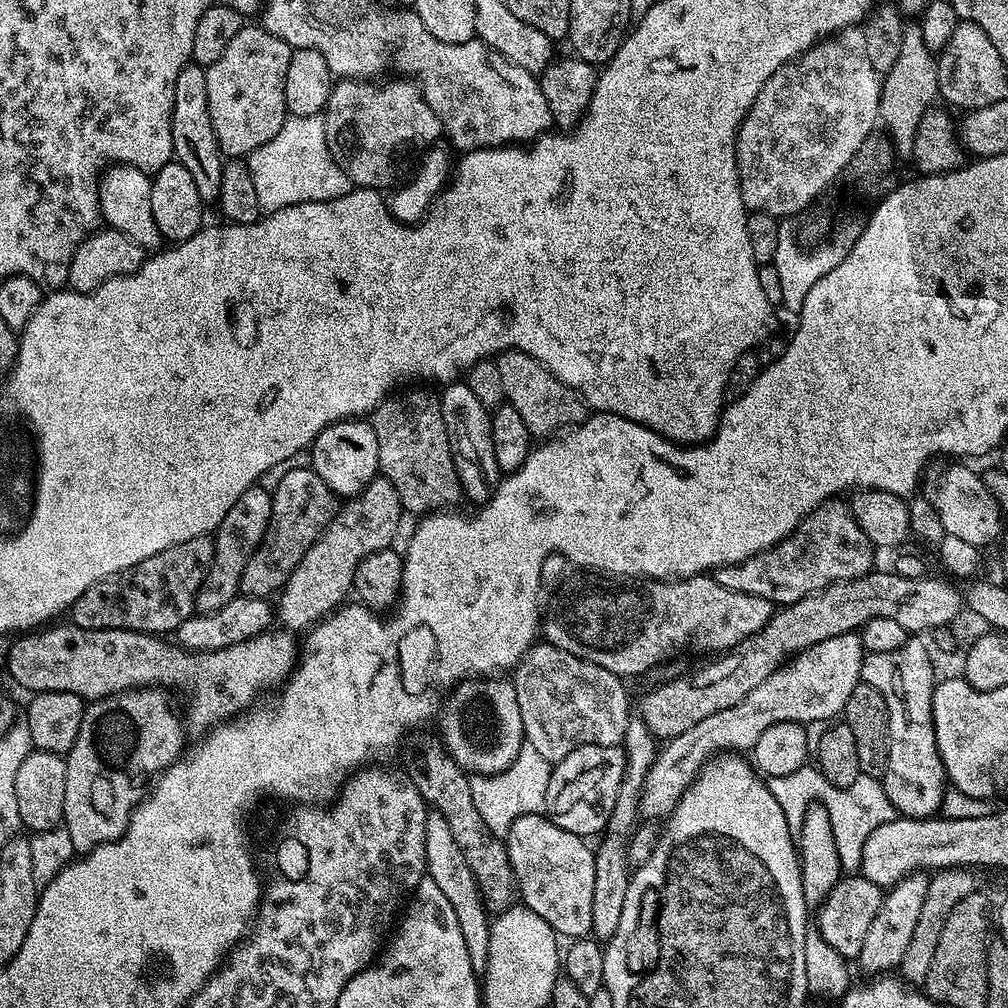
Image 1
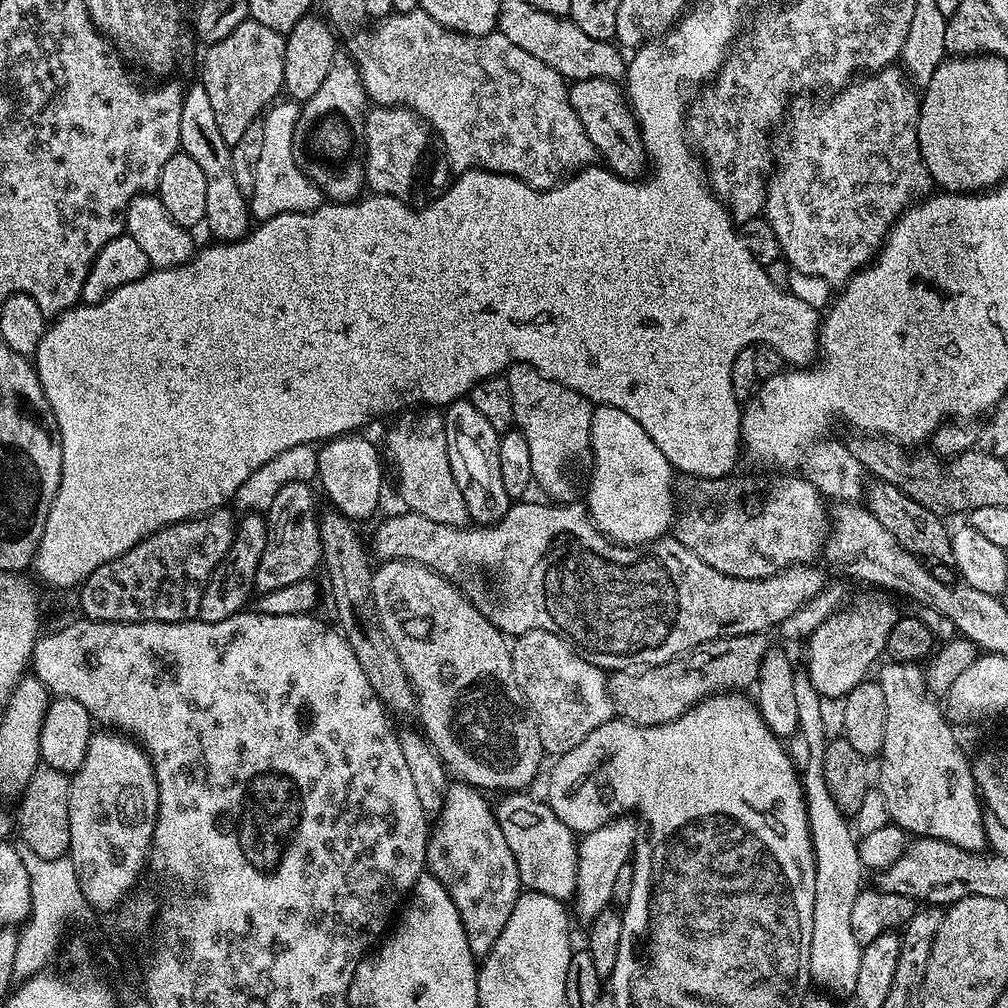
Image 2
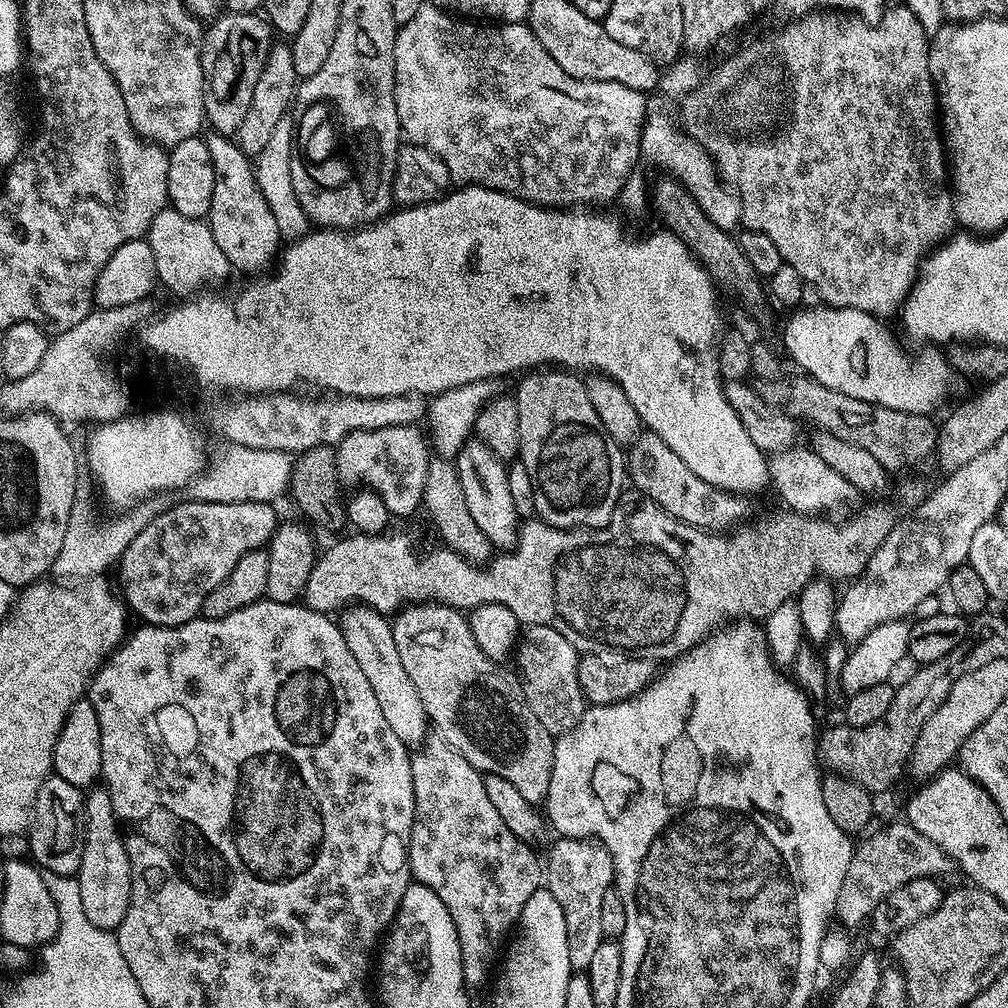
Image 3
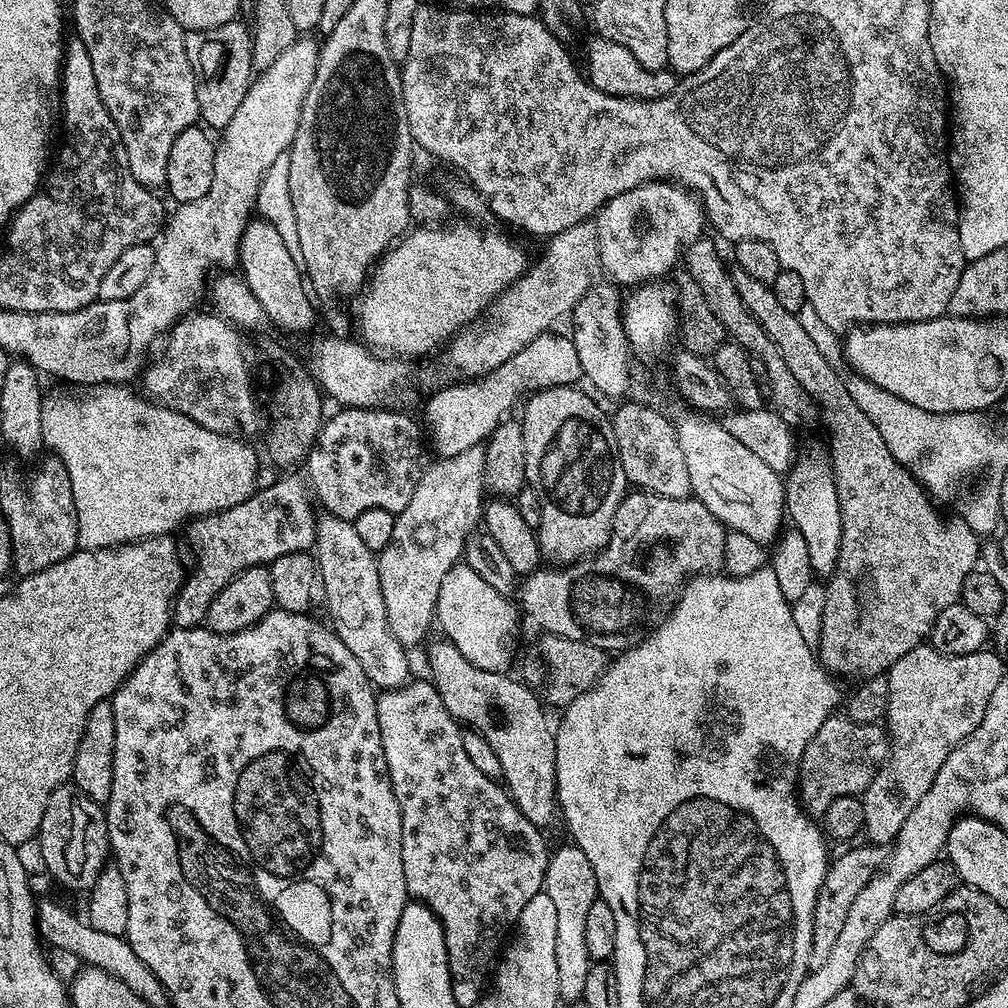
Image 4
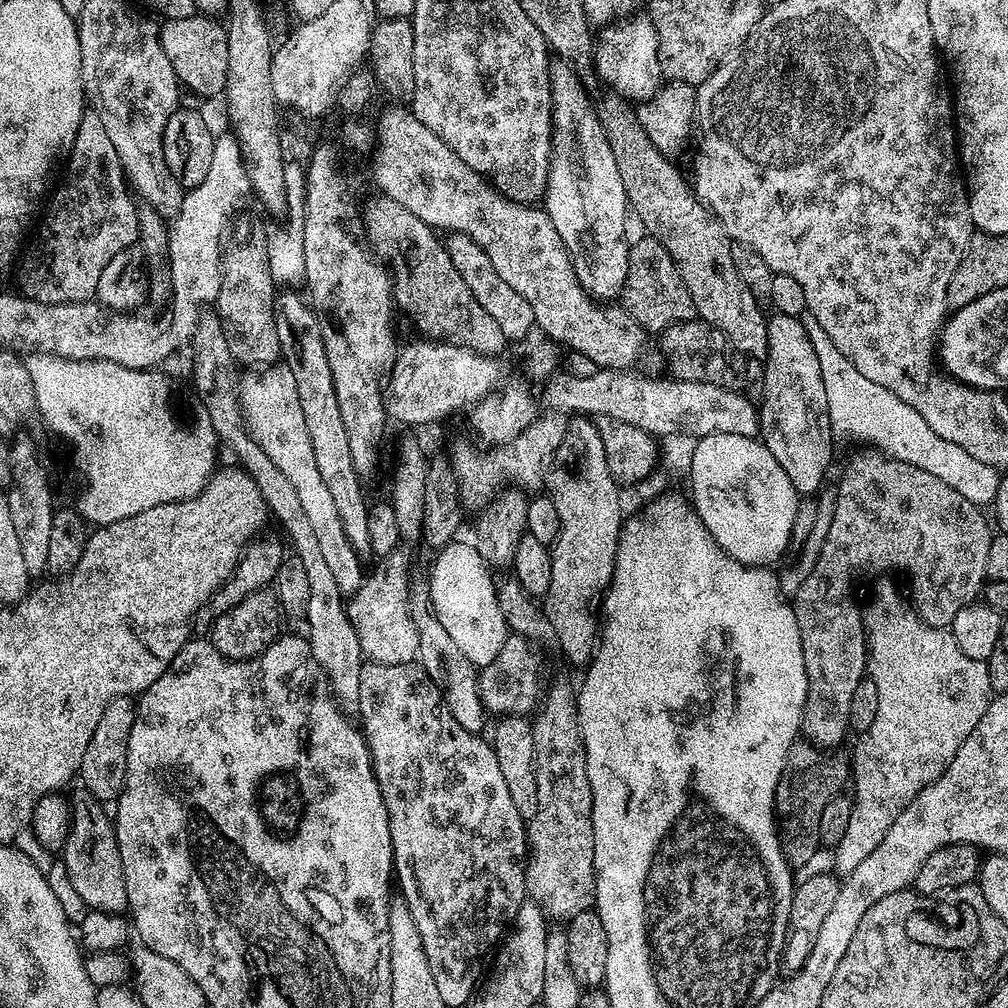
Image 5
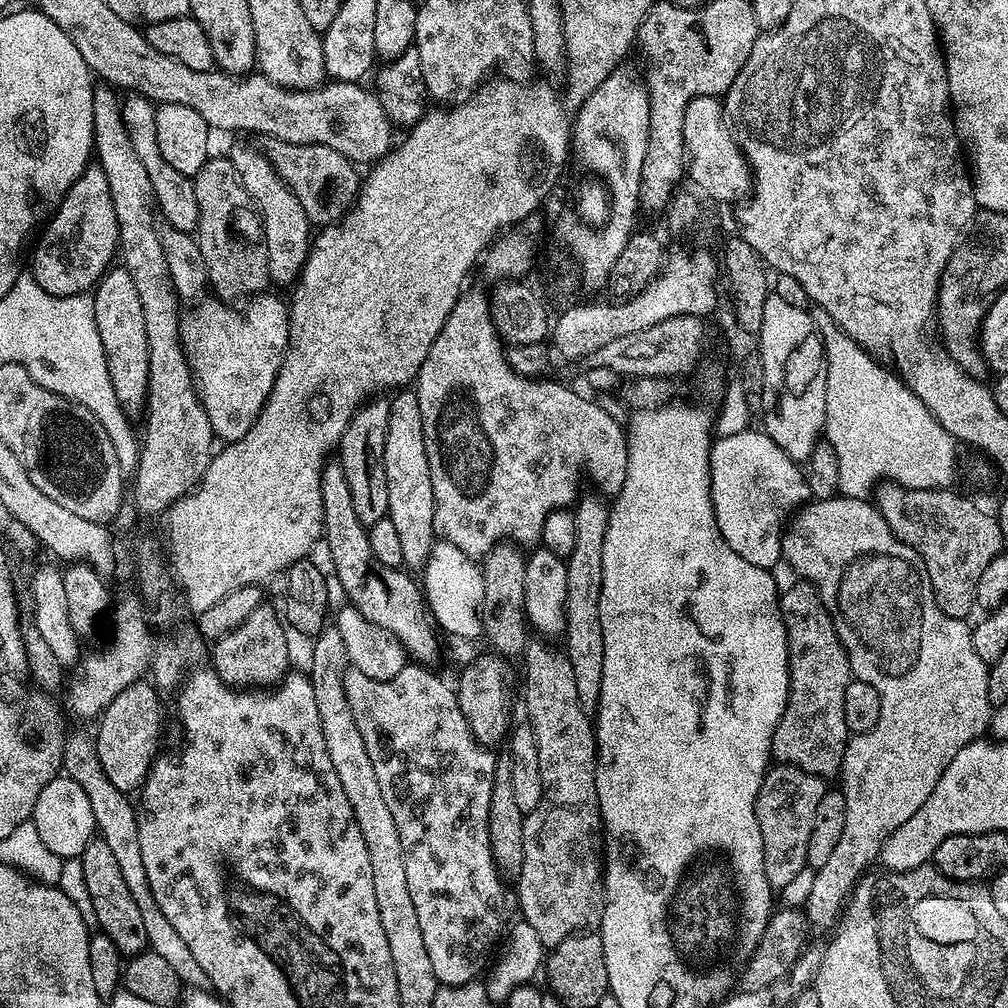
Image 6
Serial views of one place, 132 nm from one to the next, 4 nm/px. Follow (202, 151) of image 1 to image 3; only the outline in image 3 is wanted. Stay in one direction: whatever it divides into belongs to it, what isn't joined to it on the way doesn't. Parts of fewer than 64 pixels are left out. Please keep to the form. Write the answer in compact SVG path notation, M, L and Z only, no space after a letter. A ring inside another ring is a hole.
M215 130L209 133L206 139L210 158L214 162L216 181L214 182L214 194L210 198L210 210L206 217L207 226L214 234L214 242L218 242L222 254L226 254L226 258L232 263L237 273L263 273L273 267L282 248L278 221L270 211L270 202L262 198L262 190L256 181L253 161L241 150L235 139L221 136Z

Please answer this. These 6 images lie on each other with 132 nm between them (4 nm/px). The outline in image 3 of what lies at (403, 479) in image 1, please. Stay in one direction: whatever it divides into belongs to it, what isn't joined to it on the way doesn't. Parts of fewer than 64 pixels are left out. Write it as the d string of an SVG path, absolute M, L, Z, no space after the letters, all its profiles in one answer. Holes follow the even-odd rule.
M429 459L426 470L426 486L424 487L423 511L436 526L436 532L441 536L443 547L454 550L463 560L472 564L487 565L494 555L492 543L482 534L478 522L474 522L470 509L466 507L466 494L462 494L462 482L458 482L456 465L451 459Z

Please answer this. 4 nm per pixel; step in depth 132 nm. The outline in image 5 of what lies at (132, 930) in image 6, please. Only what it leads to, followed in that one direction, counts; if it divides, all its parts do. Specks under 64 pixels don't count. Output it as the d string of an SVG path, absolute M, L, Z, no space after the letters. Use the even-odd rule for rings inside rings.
M80 790L71 801L71 831L64 843L62 856L68 880L76 896L93 912L123 913L128 905L128 887L124 863L118 850L116 829L111 815L104 813L105 805L86 790Z

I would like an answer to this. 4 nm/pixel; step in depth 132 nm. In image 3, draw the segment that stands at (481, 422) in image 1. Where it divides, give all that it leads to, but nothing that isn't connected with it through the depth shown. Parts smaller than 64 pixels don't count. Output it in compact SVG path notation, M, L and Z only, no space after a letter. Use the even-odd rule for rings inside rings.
M478 438L464 443L460 453L454 459L458 482L462 482L462 494L466 494L466 507L474 522L478 522L482 534L486 534L493 549L511 550L520 539L522 517L514 510L514 501L510 495L510 482L505 461L500 460Z

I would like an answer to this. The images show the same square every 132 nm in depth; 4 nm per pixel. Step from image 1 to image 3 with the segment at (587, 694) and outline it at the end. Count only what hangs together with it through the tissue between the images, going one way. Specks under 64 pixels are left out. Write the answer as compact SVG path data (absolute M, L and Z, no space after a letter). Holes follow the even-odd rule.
M529 624L519 633L515 647L514 671L520 677L524 700L534 710L534 718L553 734L569 732L580 721L586 701L578 682L580 656L576 648L558 630L545 624Z

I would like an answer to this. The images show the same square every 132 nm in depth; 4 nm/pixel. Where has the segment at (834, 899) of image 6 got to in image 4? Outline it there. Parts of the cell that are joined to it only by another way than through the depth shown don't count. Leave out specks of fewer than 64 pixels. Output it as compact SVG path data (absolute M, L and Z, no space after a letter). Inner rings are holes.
M921 646L902 654L886 673L890 702L886 731L890 741L888 756L862 794L863 835L871 843L891 845L910 810L922 802L934 782L942 762L982 722L990 694L1006 675L1005 661L992 650L951 656L931 646Z

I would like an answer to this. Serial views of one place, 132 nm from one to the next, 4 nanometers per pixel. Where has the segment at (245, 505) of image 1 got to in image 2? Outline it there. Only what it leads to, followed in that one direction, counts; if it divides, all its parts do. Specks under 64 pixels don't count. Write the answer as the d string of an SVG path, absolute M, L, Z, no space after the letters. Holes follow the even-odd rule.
M248 512L244 517L241 515L237 519L234 542L230 542L230 550L206 582L206 590L202 590L199 619L206 622L222 622L222 618L230 618L249 607L256 586L258 558L262 558L266 550L267 533L268 521L261 513Z

